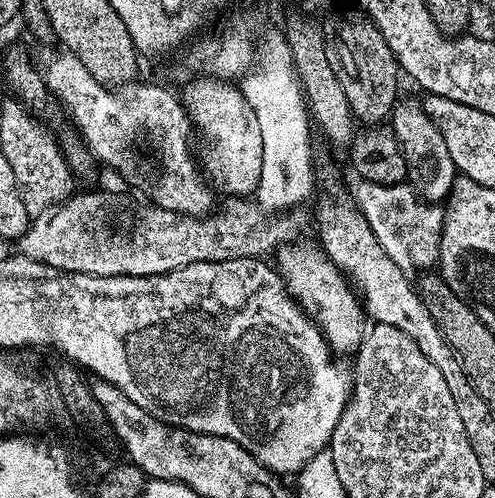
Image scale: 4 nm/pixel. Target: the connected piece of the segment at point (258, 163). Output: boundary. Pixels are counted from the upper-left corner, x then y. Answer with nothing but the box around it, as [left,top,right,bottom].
[182,77,262,199]

